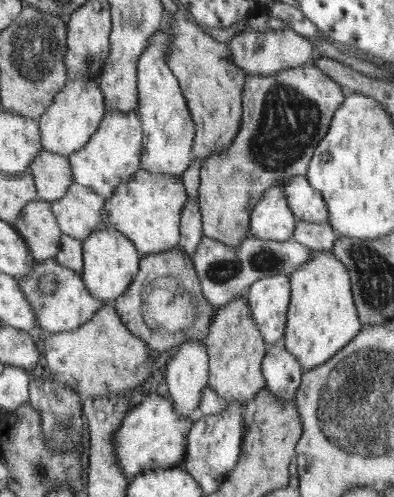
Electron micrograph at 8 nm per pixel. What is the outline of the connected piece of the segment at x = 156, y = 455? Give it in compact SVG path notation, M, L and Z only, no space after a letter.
M152 393L145 400L129 411L114 440L116 454L120 459L121 469L129 478L148 471L167 470L184 464L187 460L189 434L193 419L177 413L173 397Z

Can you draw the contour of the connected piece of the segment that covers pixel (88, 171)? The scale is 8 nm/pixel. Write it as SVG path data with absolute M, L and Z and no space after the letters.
M108 110L97 132L81 150L70 156L75 182L93 188L109 200L117 187L131 182L141 169L144 151L144 124L136 111Z

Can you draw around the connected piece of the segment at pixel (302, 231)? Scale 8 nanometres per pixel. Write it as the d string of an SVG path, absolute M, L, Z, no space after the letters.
M305 220L298 221L293 238L309 246L316 252L332 252L338 239L336 230L327 224L317 224Z

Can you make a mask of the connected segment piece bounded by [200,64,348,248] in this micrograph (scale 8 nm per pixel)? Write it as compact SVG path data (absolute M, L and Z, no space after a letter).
M315 64L290 68L272 75L250 74L242 103L244 120L237 138L224 152L213 152L202 162L200 204L204 234L233 248L241 246L241 242L250 236L252 210L264 198L265 191L277 185L279 179L307 174L319 143L328 133L333 117L344 105L347 95L346 89L339 82Z

